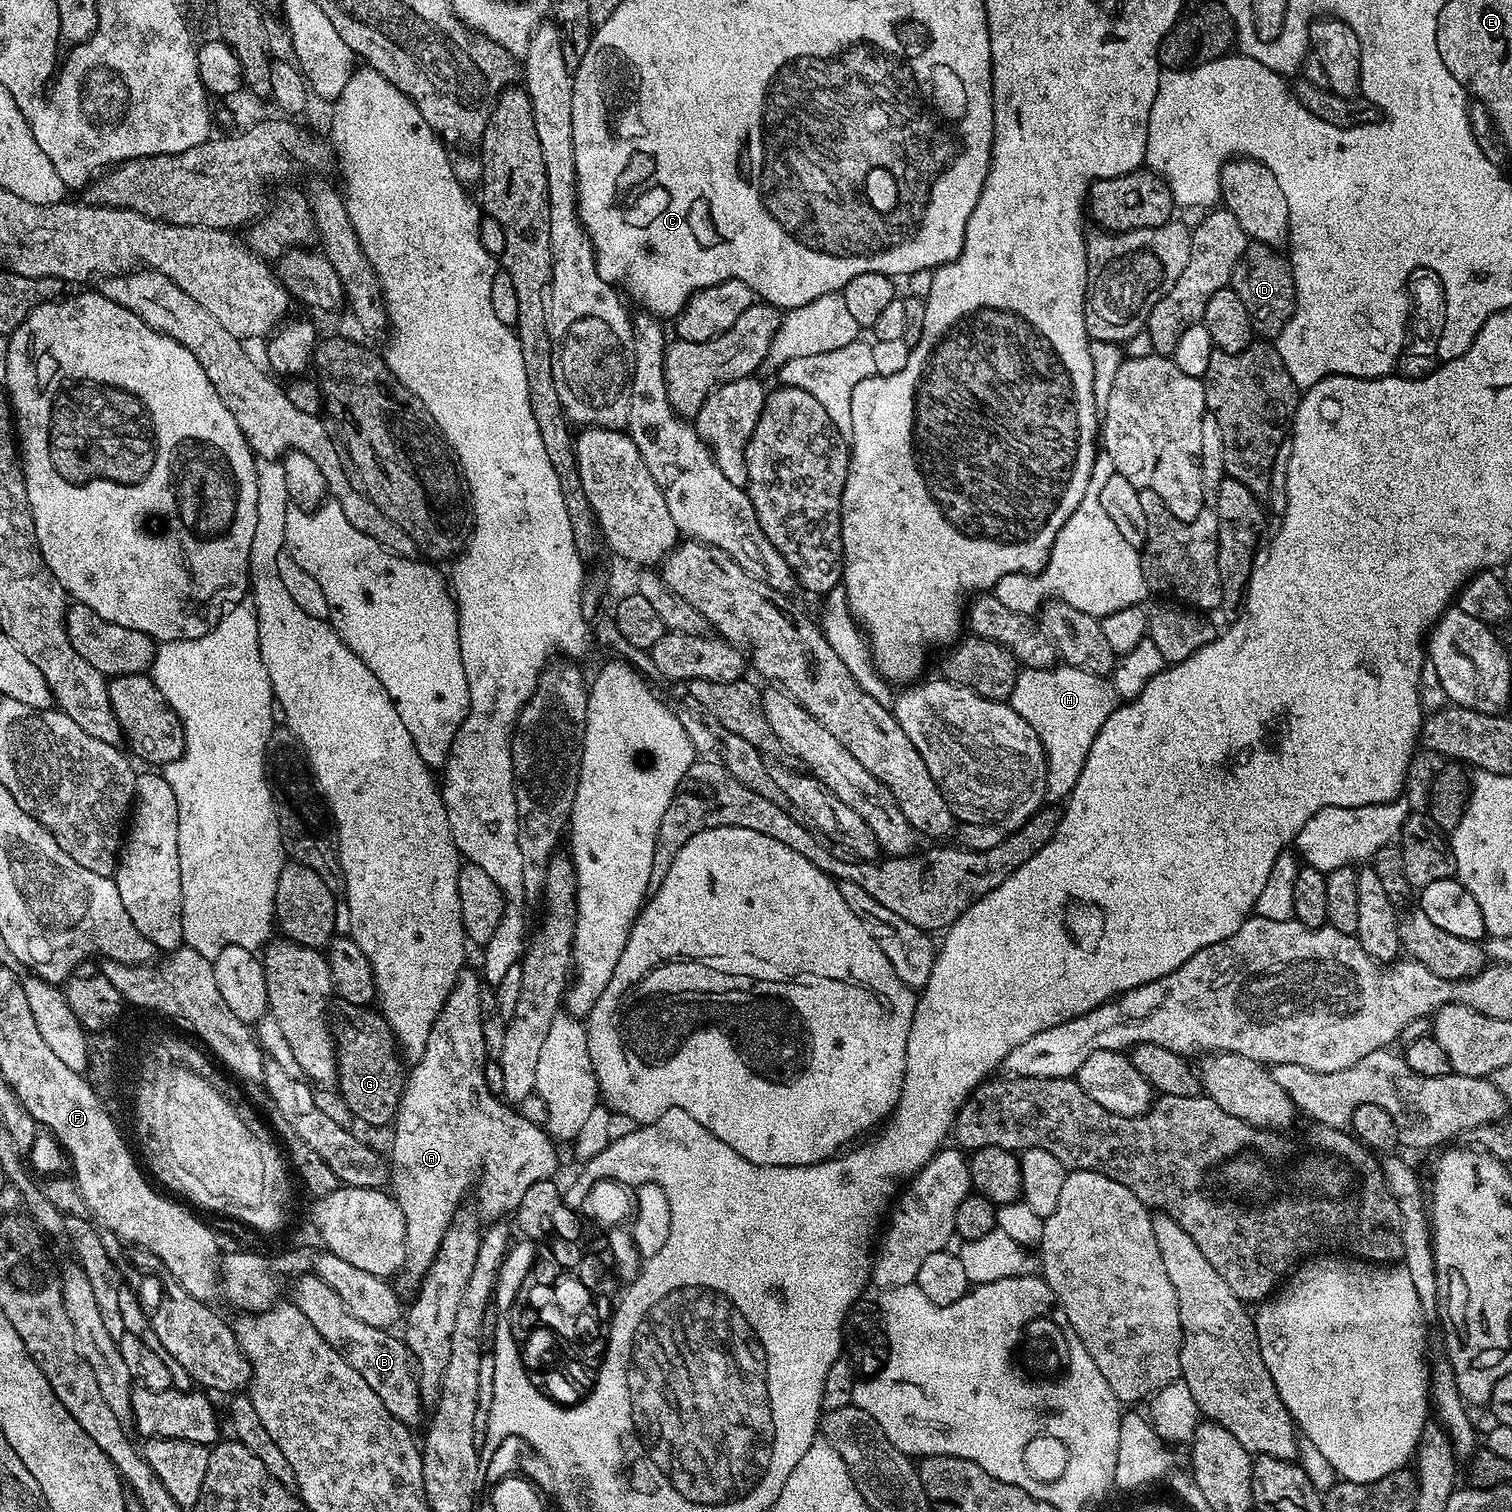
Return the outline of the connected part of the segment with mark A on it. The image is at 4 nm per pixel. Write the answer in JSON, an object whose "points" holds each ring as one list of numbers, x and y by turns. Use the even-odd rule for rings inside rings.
{"points":[[469,970,461,971,456,984,450,990,434,1026,430,1038,426,1038,426,1050,422,1058,411,1065,404,1082,404,1093,392,1132,392,1158,390,1156,390,1184,396,1187,394,1199,402,1210,406,1222,406,1258,403,1271,413,1282,428,1273,428,1267,440,1249,442,1238,452,1224,457,1210,465,1203,464,1195,476,1184,476,1196,480,1199,478,1212,481,1217,500,1218,503,1212,515,1213,526,1190,534,1182,551,1180,556,1172,556,1148,551,1136,539,1123,527,1120,513,1105,499,1095,490,1092,484,1077,486,1053,482,1034,482,980]]}

